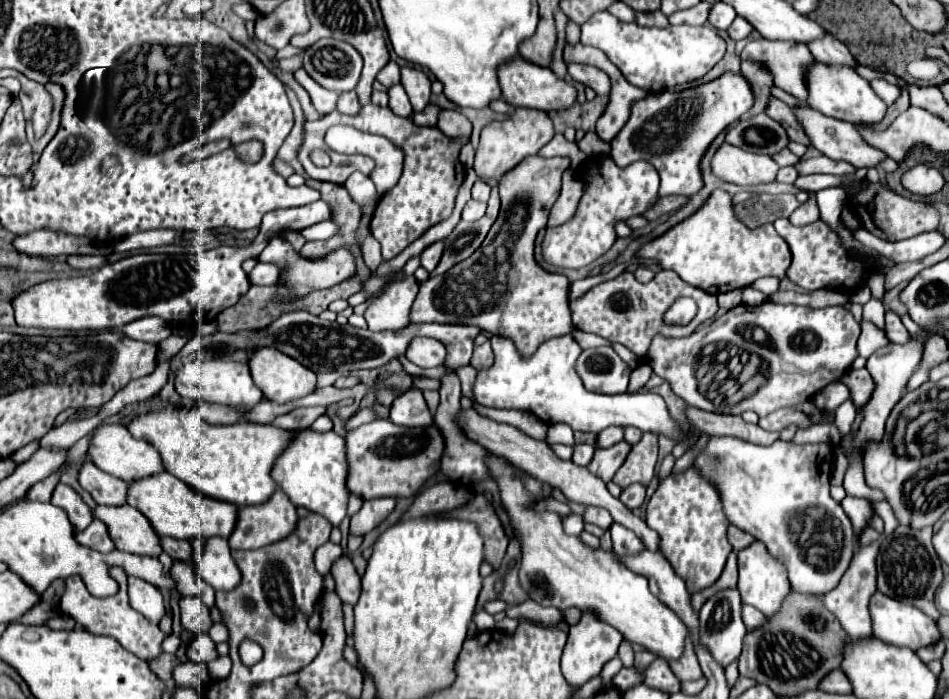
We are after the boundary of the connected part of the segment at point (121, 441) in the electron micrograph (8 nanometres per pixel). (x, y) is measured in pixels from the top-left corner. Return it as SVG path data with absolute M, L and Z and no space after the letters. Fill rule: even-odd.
M109 424L109 426L101 426L99 430L95 430L91 446L89 446L89 454L91 454L91 460L97 468L101 468L103 472L107 472L115 478L121 478L125 482L149 478L149 476L161 474L165 470L163 458L159 456L159 452L153 446L147 446L147 442L135 440L129 434L129 430L119 424Z

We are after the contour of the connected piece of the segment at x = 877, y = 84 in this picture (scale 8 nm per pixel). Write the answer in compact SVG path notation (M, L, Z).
M871 80L869 84L871 84L871 88L875 90L875 94L877 94L879 98L883 98L889 106L895 104L895 100L901 96L901 88L899 88L899 86L893 86L893 84L885 82L885 80Z

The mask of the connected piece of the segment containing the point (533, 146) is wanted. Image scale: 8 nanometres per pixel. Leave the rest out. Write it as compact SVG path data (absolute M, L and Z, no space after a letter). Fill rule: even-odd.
M517 108L513 116L505 122L491 122L482 129L479 148L475 152L475 172L477 176L501 178L507 170L517 166L523 158L537 154L541 146L545 146L553 138L553 124L547 112L533 110L533 108Z

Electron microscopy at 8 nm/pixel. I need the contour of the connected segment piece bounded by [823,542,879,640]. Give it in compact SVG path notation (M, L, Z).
M871 542L869 546L859 546L859 550L855 550L851 566L843 574L839 586L833 588L831 592L823 594L823 606L827 610L831 610L831 614L835 614L835 618L841 622L843 630L849 634L851 640L869 640L869 638L873 638L871 616L869 616L869 598L877 592L877 584L875 584L875 578L877 578L877 568L875 568L877 552L879 552L879 542Z

